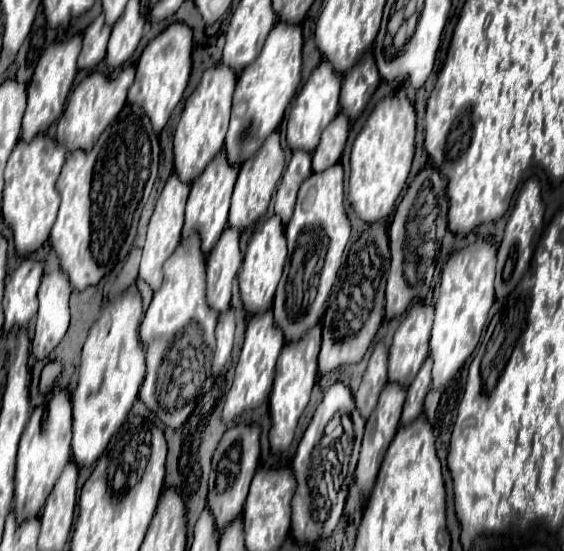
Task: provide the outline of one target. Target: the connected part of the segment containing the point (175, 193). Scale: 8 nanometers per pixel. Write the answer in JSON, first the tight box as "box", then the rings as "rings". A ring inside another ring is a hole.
{"box":[139,174,189,292],"rings":[[[171,174],[171,178],[167,180],[157,204],[155,204],[155,212],[151,216],[149,222],[149,230],[147,230],[147,242],[143,248],[143,258],[141,258],[141,270],[139,270],[139,278],[145,280],[149,284],[149,288],[155,292],[161,288],[163,284],[163,262],[175,252],[175,248],[181,242],[181,228],[183,228],[183,214],[185,214],[185,202],[189,196],[189,184],[181,182],[175,174]]]}

